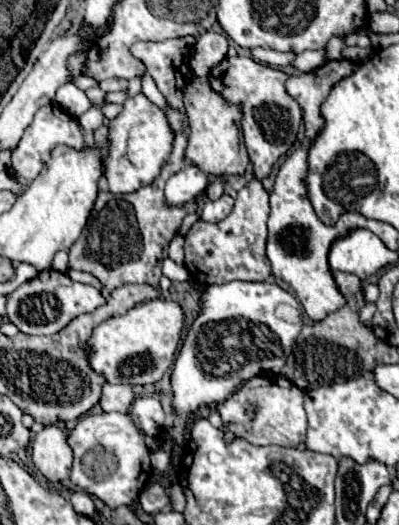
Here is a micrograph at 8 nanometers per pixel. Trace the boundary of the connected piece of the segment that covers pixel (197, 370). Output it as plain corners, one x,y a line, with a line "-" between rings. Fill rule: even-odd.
230,281
224,285
208,285
204,287
200,301
200,313
186,333
170,377
174,423
164,429
164,435
168,439
168,449
172,449
172,465
178,465
186,423
192,411
202,405
226,401
244,381
258,373
278,375
286,363
282,341
296,339
304,325
300,301
274,283
-
280,305
290,305
292,309
278,309

